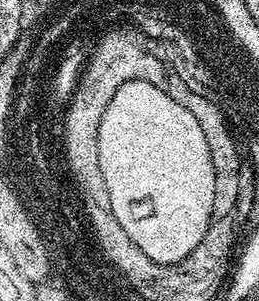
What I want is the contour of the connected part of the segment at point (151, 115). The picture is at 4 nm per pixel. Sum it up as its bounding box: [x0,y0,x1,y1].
[98,80,214,264]

